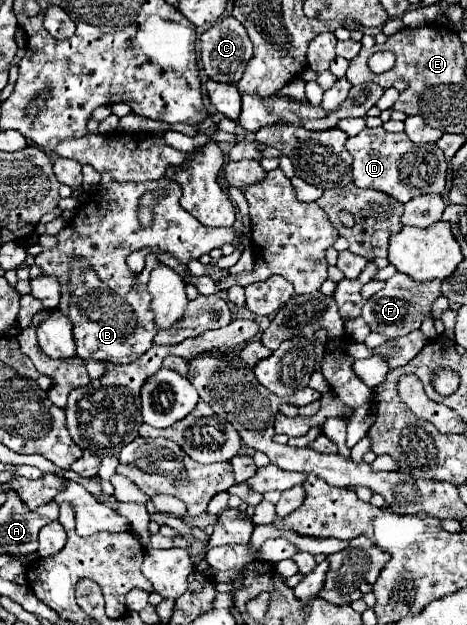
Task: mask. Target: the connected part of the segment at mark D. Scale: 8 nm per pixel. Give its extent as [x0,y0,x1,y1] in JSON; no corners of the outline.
[345,127,447,203]

